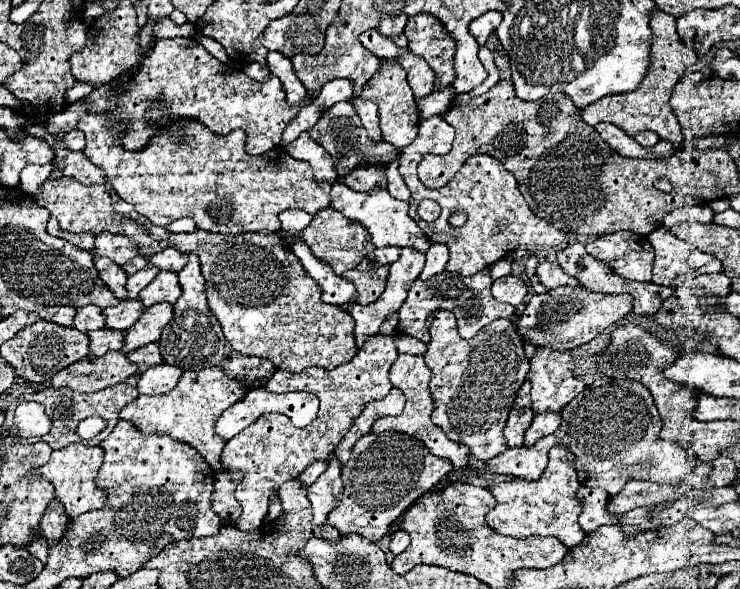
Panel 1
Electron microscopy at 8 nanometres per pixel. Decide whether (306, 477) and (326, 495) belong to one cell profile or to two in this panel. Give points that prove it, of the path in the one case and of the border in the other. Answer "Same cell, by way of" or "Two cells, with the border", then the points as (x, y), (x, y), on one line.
Two cells, with the border (307, 486), (315, 483), (318, 477), (326, 471), (329, 460)

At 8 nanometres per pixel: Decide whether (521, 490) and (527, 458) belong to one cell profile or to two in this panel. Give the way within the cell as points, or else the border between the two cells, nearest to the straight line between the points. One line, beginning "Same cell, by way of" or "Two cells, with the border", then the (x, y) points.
Two cells, with the border (511, 478), (526, 481), (538, 480), (546, 470), (549, 450), (554, 445), (560, 444), (567, 445), (576, 456), (575, 470), (581, 485)

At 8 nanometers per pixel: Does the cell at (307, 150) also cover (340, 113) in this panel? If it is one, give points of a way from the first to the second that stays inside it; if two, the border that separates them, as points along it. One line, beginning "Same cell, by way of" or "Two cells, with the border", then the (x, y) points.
Two cells, with the border (308, 132), (311, 140), (317, 141), (318, 145), (324, 147), (330, 154), (330, 157), (334, 158), (340, 181)

